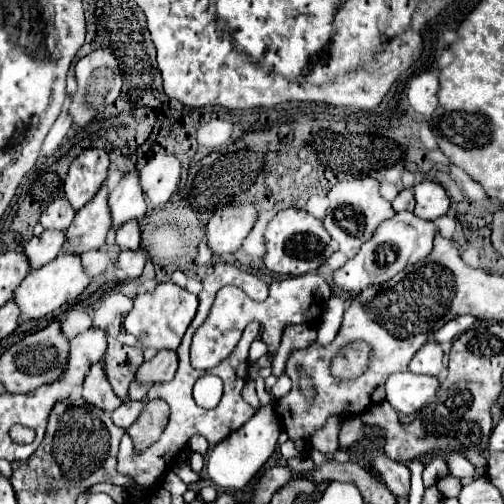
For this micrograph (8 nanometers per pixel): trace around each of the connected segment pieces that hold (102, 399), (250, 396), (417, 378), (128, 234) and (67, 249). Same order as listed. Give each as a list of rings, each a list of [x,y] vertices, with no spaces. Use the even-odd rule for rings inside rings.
[[[101,361],[97,365],[93,365],[93,369],[85,377],[85,383],[83,383],[83,399],[87,403],[103,409],[103,411],[115,411],[123,403],[123,399],[119,399],[113,393],[111,385],[109,385],[109,381],[105,377],[105,371],[103,371]]]
[[[247,382],[244,385],[241,391],[241,395],[243,399],[245,399],[247,403],[249,403],[249,405],[253,405],[255,409],[259,407],[259,397],[257,397],[256,389],[255,389],[255,386],[253,386],[252,382]]]
[[[411,371],[391,373],[385,383],[387,401],[401,415],[411,415],[425,407],[429,401],[433,401],[437,389],[439,383],[435,377],[415,375]]]
[[[129,221],[129,225],[123,225],[121,229],[117,229],[117,243],[121,249],[129,249],[135,251],[139,249],[139,225],[135,221]]]
[[[107,187],[89,201],[83,209],[77,211],[73,223],[65,231],[67,241],[63,243],[63,253],[83,255],[85,251],[99,249],[105,245],[105,237],[109,231],[109,207],[107,207]]]

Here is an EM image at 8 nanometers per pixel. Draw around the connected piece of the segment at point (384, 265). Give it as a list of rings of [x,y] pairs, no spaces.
[[[401,211],[393,219],[381,223],[377,227],[373,237],[359,249],[359,253],[351,261],[347,261],[345,267],[341,267],[339,271],[333,273],[333,281],[337,287],[341,287],[353,295],[369,285],[385,283],[393,275],[403,271],[407,265],[415,265],[417,261],[425,259],[433,249],[435,235],[437,235],[437,227],[433,221],[425,221],[411,211]]]

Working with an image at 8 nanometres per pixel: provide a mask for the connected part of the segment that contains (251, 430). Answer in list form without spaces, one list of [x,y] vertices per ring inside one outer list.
[[[271,405],[259,407],[255,411],[255,415],[239,431],[233,431],[229,437],[225,437],[225,441],[217,443],[209,451],[207,473],[209,473],[211,481],[217,487],[223,487],[223,491],[229,491],[235,495],[243,493],[245,487],[249,485],[249,481],[261,471],[261,465],[265,465],[265,461],[273,455],[279,433],[281,433],[281,423],[277,421],[273,407]]]

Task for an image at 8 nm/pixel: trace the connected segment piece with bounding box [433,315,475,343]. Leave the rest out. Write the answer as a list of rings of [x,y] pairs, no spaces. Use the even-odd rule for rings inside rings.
[[[471,315],[457,317],[457,319],[449,321],[445,327],[441,327],[433,337],[435,337],[437,343],[451,343],[451,341],[455,341],[461,333],[465,333],[473,323],[475,323],[475,317],[471,317]]]

